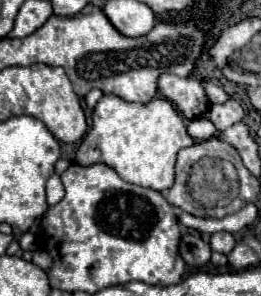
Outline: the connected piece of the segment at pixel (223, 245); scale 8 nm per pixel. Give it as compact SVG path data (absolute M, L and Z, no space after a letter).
M216 232L210 238L210 246L212 246L214 252L228 254L234 248L234 244L236 244L236 240L234 240L234 236L230 232Z

